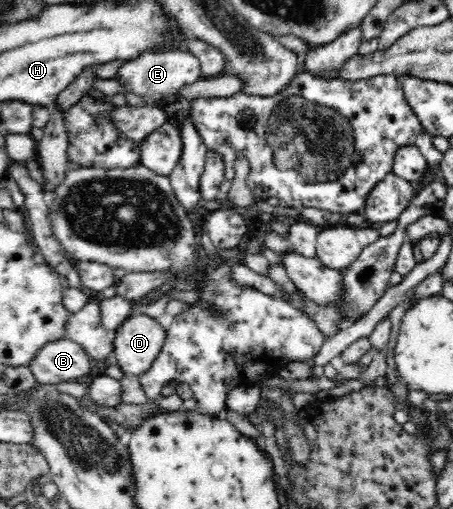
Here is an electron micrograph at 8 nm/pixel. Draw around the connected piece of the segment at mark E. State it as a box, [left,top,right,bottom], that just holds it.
[114,50,203,105]

